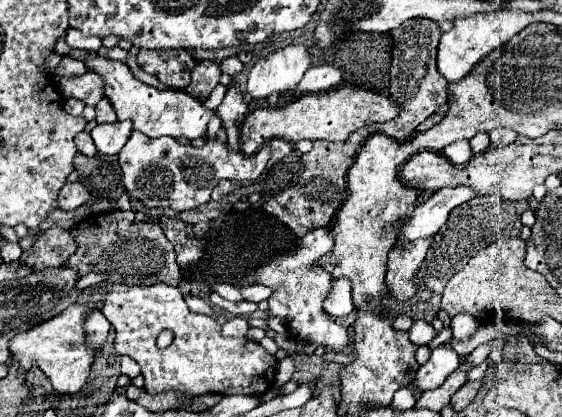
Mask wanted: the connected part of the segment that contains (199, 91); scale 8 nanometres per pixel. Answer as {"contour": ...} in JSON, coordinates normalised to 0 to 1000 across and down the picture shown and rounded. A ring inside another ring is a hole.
{"contour":[[[356,146],[342,170],[342,199],[327,213],[338,233],[363,242],[391,194],[391,161],[381,146]]]}

